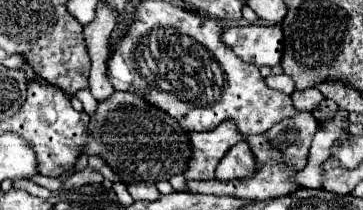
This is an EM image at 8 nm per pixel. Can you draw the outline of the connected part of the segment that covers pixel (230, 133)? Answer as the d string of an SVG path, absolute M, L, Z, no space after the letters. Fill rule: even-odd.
M222 121L216 129L210 129L208 133L190 133L192 143L192 159L184 173L186 179L196 181L208 181L216 179L214 169L218 161L226 154L228 149L246 137L236 129L234 121Z

